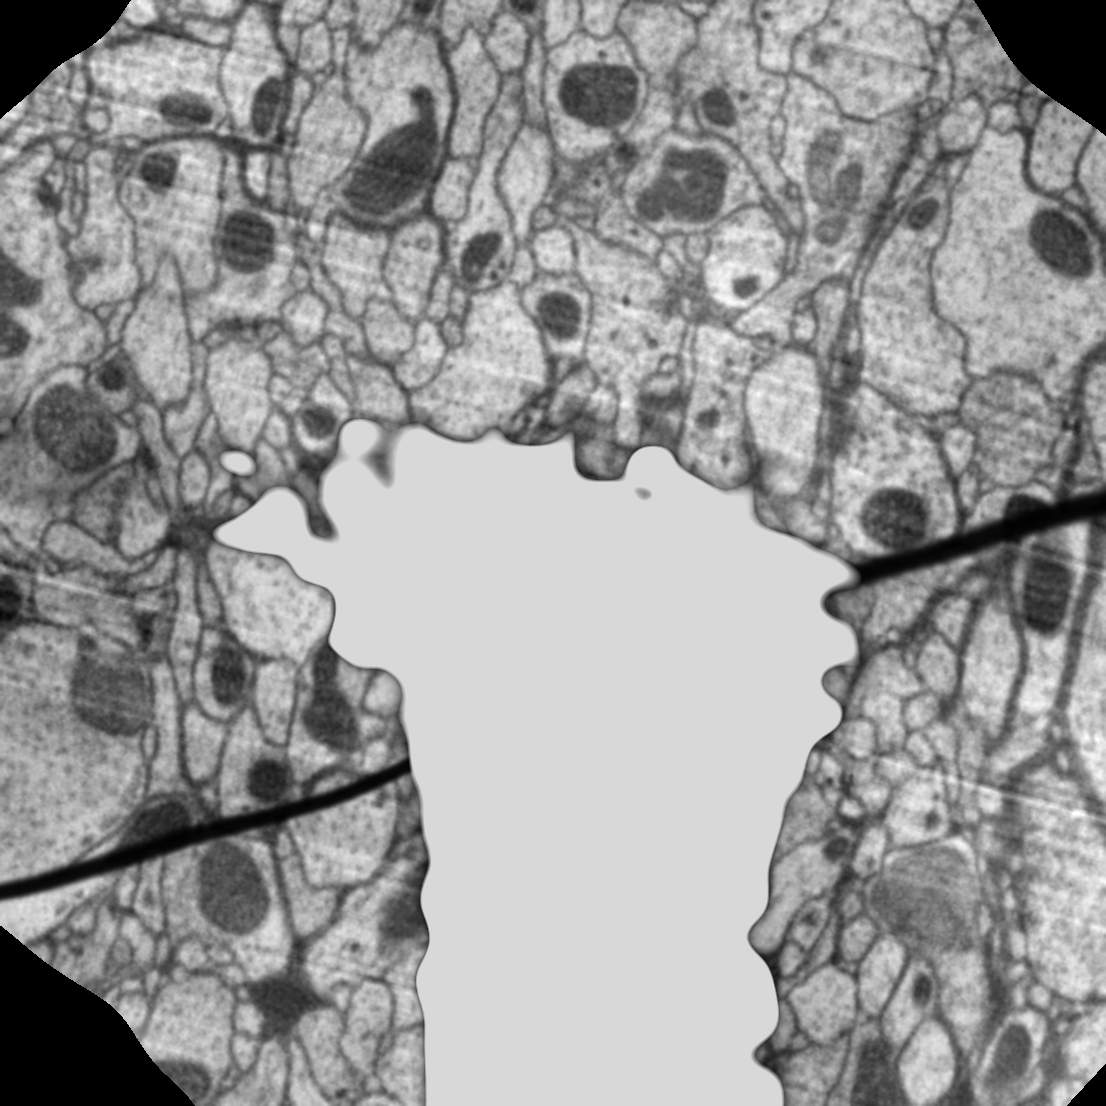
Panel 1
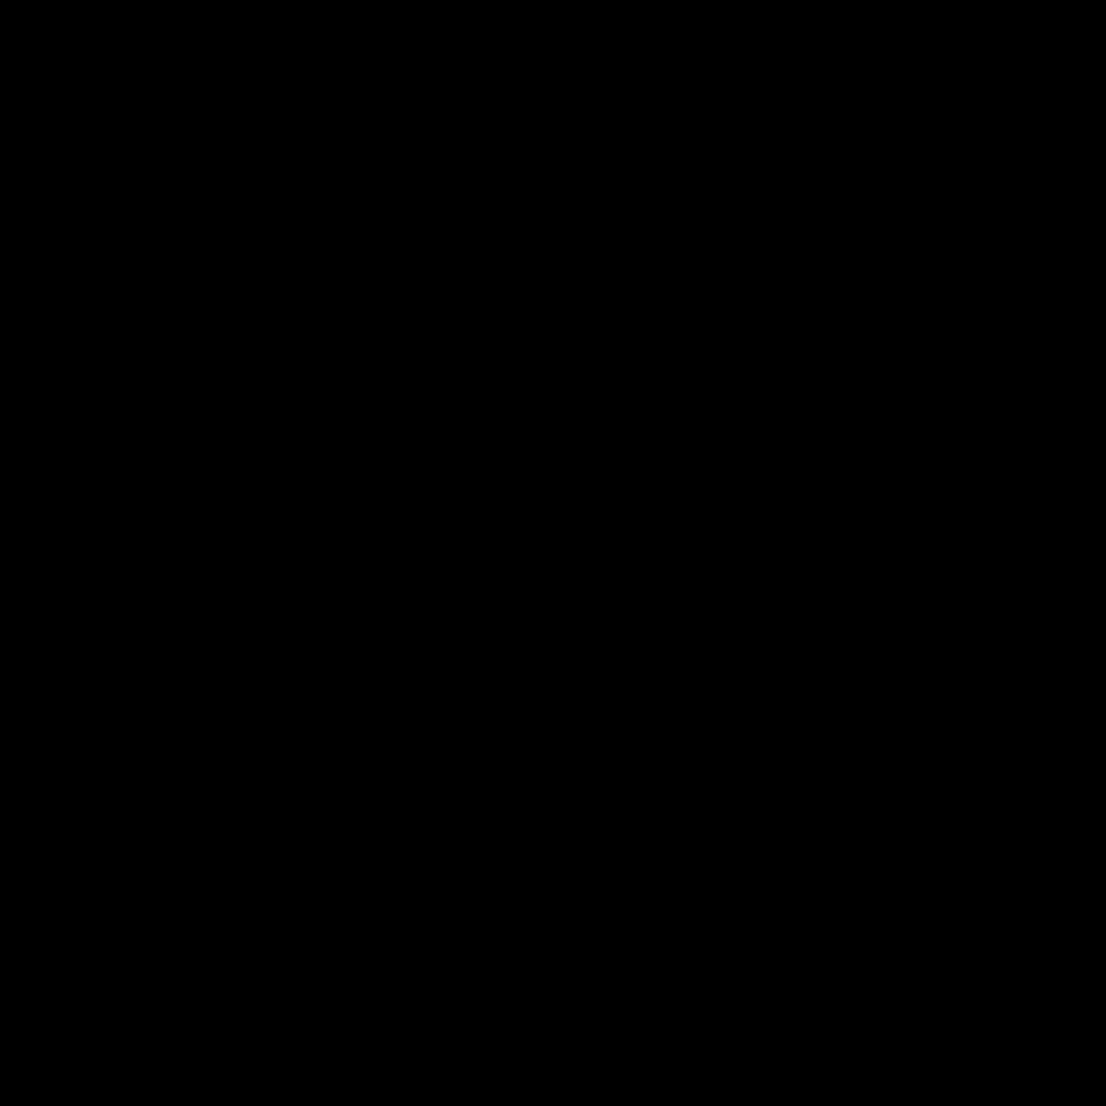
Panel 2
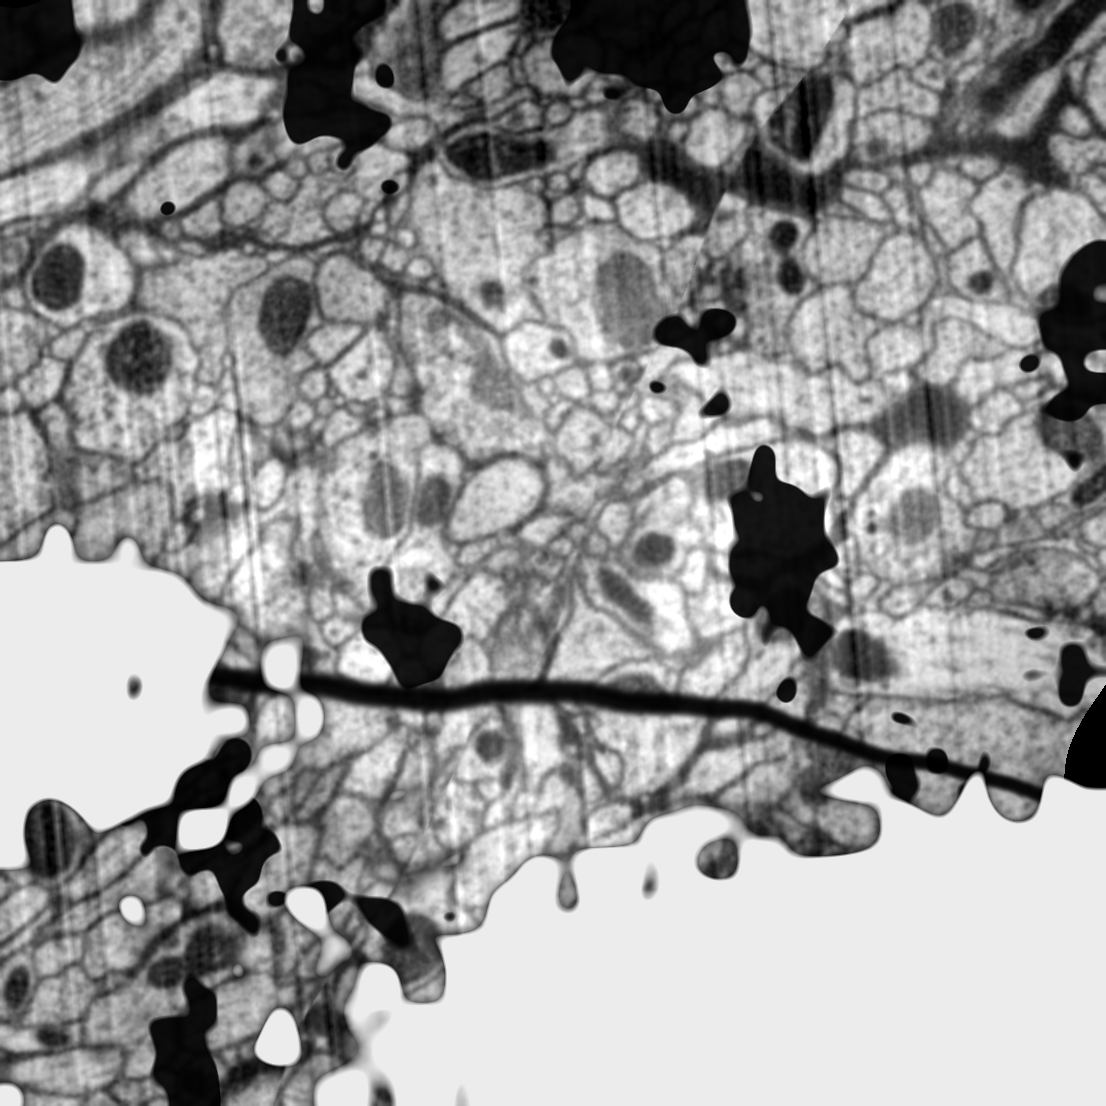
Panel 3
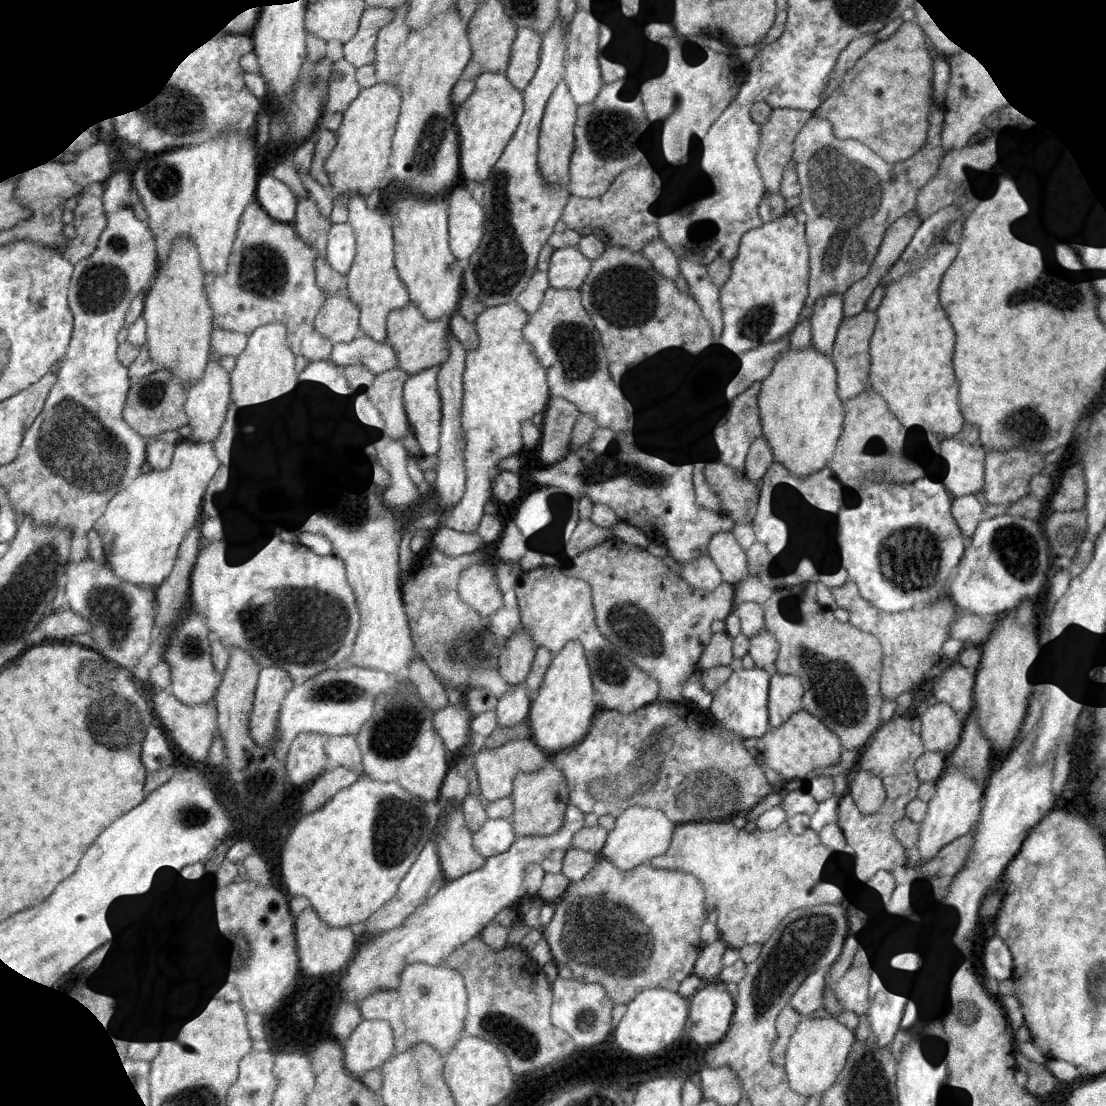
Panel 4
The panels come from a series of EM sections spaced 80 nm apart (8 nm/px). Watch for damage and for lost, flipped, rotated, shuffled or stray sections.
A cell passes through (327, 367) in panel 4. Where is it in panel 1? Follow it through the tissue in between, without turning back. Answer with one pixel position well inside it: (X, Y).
(301, 367)

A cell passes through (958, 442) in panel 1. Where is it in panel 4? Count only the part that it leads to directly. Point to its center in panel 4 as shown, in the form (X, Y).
(961, 473)

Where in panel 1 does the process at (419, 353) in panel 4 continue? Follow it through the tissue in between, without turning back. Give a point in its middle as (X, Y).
(387, 336)

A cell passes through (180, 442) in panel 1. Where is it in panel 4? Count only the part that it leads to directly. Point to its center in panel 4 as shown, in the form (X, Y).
(206, 405)

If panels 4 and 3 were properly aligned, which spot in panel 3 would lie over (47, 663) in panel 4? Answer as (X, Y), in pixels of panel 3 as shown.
(843, 825)

